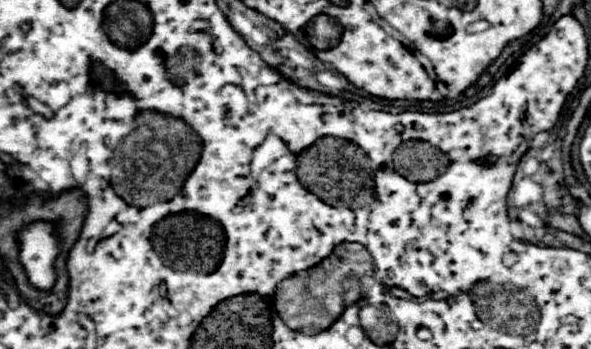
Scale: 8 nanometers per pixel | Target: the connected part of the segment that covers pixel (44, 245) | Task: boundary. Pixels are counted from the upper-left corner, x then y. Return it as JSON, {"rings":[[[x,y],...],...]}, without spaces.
{"rings":[[[34,223],[20,231],[20,261],[26,269],[30,285],[50,289],[54,283],[54,261],[58,255],[58,241],[48,223]]]}

